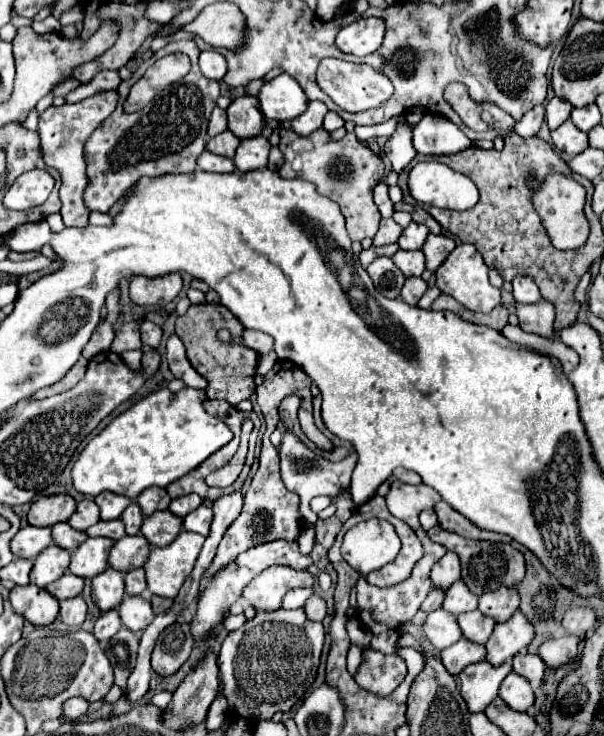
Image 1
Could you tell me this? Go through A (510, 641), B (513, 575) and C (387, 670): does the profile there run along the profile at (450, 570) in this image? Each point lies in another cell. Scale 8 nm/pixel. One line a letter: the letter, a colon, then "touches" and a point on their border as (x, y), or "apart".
A: apart
B: touches (459, 561)
C: apart

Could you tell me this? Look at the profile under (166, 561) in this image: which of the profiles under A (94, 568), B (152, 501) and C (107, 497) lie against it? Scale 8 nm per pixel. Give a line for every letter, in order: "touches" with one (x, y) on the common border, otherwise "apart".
A: apart
B: apart
C: apart

